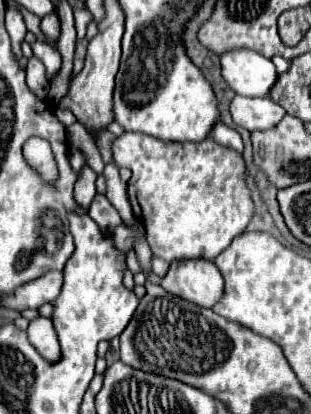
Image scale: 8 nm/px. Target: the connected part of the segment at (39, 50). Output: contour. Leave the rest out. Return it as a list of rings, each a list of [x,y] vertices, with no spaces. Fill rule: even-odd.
[[[35,41],[32,45],[33,54],[44,64],[48,81],[52,75],[58,72],[62,63],[62,58],[58,50],[46,43]]]

